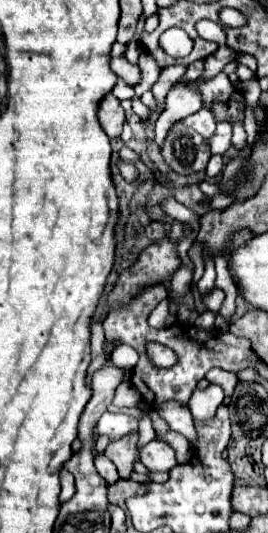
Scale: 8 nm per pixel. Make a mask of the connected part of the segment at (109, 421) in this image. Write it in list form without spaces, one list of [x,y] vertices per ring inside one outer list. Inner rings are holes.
[[[105,413],[99,421],[97,421],[97,435],[99,437],[123,437],[131,431],[137,431],[137,419],[123,415],[123,413]]]

